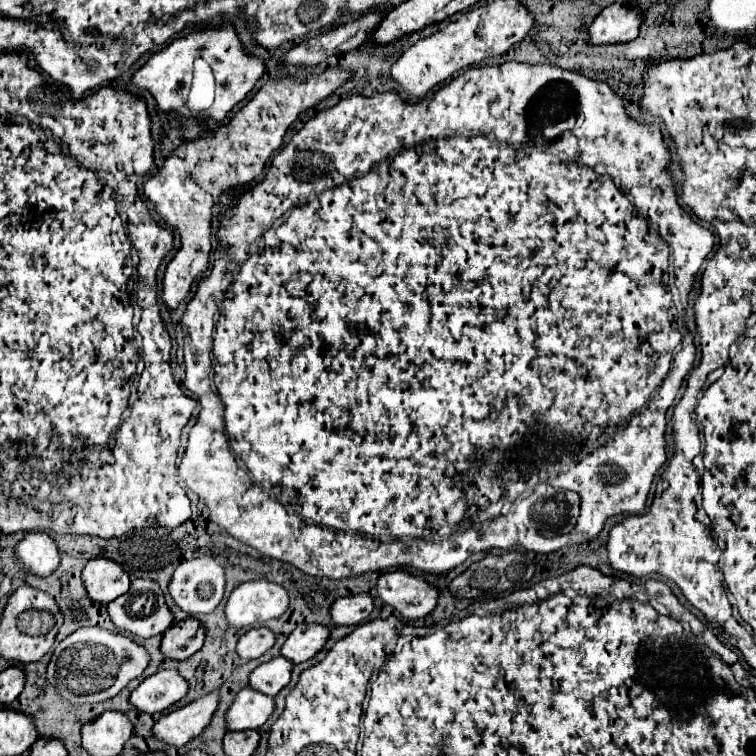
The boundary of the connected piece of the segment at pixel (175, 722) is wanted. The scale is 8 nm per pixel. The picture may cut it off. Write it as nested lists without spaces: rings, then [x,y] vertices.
[[[216,694],[202,696],[174,712],[160,716],[160,720],[152,726],[152,736],[168,746],[182,748],[208,726],[216,706],[218,706]]]

